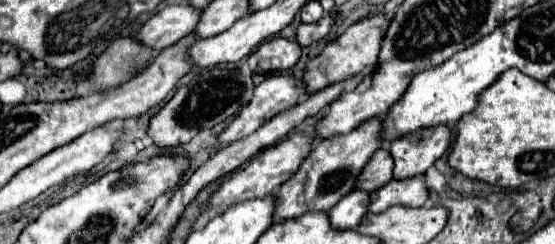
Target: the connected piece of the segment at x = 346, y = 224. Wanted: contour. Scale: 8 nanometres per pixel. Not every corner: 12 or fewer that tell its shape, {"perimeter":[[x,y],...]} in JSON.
{"perimeter":[[355,188],[329,210],[337,228],[357,228],[369,212],[371,194]]}

